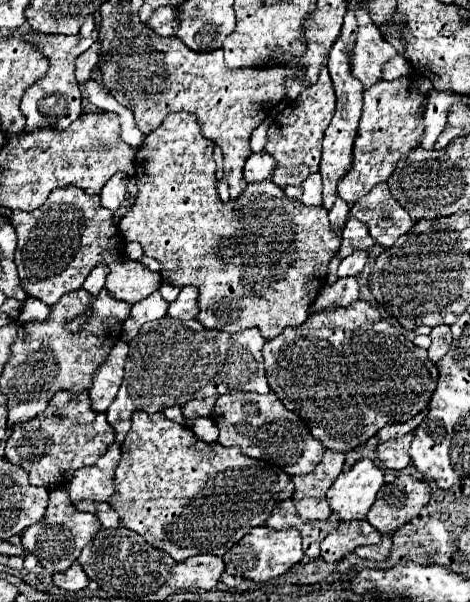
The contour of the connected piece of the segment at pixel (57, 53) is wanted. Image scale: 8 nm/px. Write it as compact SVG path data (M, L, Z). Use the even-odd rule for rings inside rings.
M25 33L23 39L29 43L35 43L35 47L41 51L41 55L45 55L49 59L49 71L41 79L37 79L37 83L33 83L33 87L29 87L29 91L25 91L25 95L21 99L21 113L27 119L25 131L33 131L37 127L67 129L71 125L71 121L75 121L83 111L81 91L79 91L79 85L75 79L75 59L97 41L97 35L83 39L81 35L65 37L65 35L29 35L29 33Z

